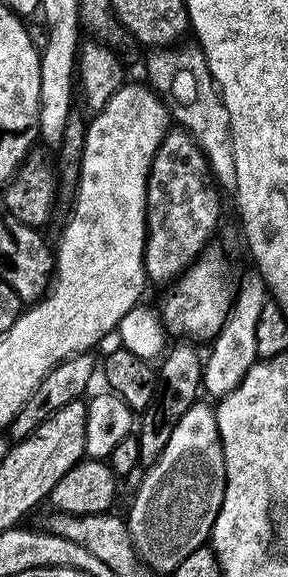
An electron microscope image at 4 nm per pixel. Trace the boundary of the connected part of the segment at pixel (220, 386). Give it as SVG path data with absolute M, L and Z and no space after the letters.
M250 270L241 280L238 281L233 299L230 314L228 314L225 326L212 340L210 352L207 353L203 365L202 389L214 397L222 399L231 393L244 378L248 370L258 361L257 352L257 321L264 306L269 302L269 289L263 280L263 276L257 270Z

